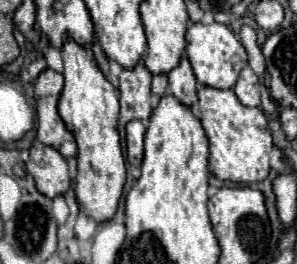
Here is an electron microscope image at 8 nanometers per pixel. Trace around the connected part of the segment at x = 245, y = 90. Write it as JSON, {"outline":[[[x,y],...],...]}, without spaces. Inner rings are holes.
{"outline":[[[244,66],[240,72],[240,78],[234,86],[234,94],[244,106],[260,106],[260,90],[258,90],[258,78],[252,72],[250,66]]]}

